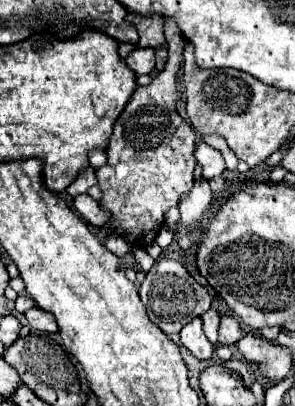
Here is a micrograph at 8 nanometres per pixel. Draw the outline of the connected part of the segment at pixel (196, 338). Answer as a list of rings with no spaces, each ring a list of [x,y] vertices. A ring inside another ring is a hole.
[[[196,317],[188,323],[188,327],[184,327],[180,331],[180,343],[200,361],[208,361],[214,353],[214,345],[206,339],[204,331],[202,331],[202,319]]]

